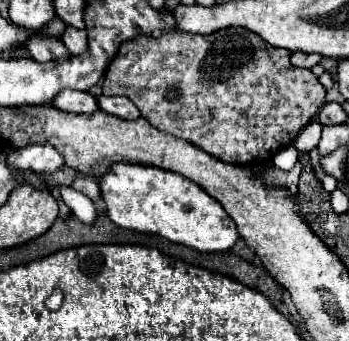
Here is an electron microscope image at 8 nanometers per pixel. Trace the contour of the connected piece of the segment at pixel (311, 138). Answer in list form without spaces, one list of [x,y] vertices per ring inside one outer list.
[[[311,121],[303,131],[301,135],[297,135],[295,139],[295,145],[301,145],[301,151],[311,151],[317,147],[319,139],[321,139],[321,129],[323,125],[319,121]]]

